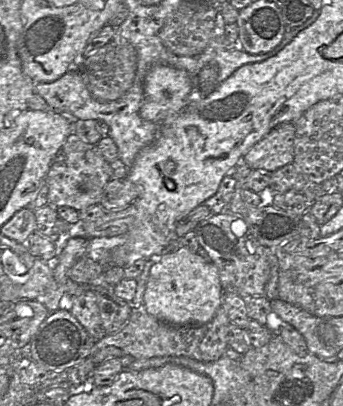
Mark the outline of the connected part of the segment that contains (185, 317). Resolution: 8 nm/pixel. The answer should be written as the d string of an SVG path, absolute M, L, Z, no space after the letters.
M186 247L164 252L150 268L143 306L154 318L174 326L203 325L223 304L219 272L210 258L203 258Z

